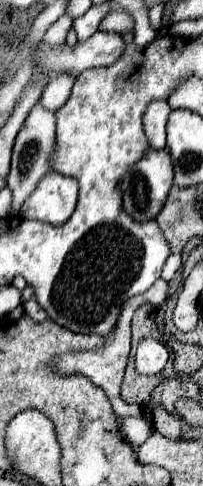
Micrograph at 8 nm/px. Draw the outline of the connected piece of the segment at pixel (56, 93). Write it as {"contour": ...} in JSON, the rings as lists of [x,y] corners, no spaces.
{"contour":[[[56,74],[54,78],[48,80],[48,86],[44,86],[42,96],[40,96],[40,104],[44,108],[56,112],[68,100],[70,90],[72,90],[72,84],[74,84],[74,76]]]}

